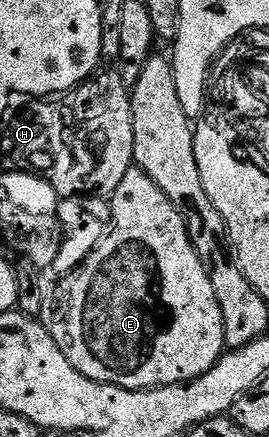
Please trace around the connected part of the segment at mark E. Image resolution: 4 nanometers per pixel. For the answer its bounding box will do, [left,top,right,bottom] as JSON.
[39,166,226,392]

